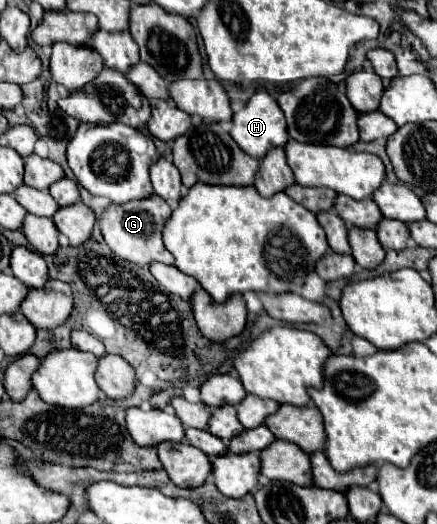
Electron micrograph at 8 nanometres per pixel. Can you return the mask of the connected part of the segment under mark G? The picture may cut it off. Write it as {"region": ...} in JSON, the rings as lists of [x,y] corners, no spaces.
{"region":[[[151,194],[149,198],[143,200],[129,200],[123,204],[109,204],[105,208],[105,212],[99,218],[99,226],[101,226],[101,234],[107,242],[107,246],[119,254],[121,258],[127,258],[131,262],[139,262],[143,266],[147,266],[147,262],[159,260],[159,262],[167,262],[173,264],[171,254],[165,250],[163,240],[161,240],[161,230],[163,230],[163,222],[171,216],[171,206],[157,194]]]}

